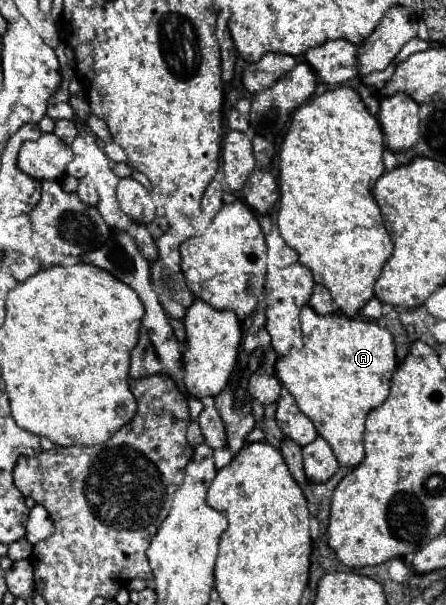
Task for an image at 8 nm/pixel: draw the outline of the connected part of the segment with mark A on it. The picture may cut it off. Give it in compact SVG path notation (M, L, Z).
M309 306L301 310L301 330L305 344L301 350L291 350L277 362L277 378L293 394L299 410L315 422L321 438L325 438L341 466L357 466L365 458L363 434L369 410L381 406L389 396L391 376L395 372L395 342L393 334L373 320L357 320L351 316L319 316Z

